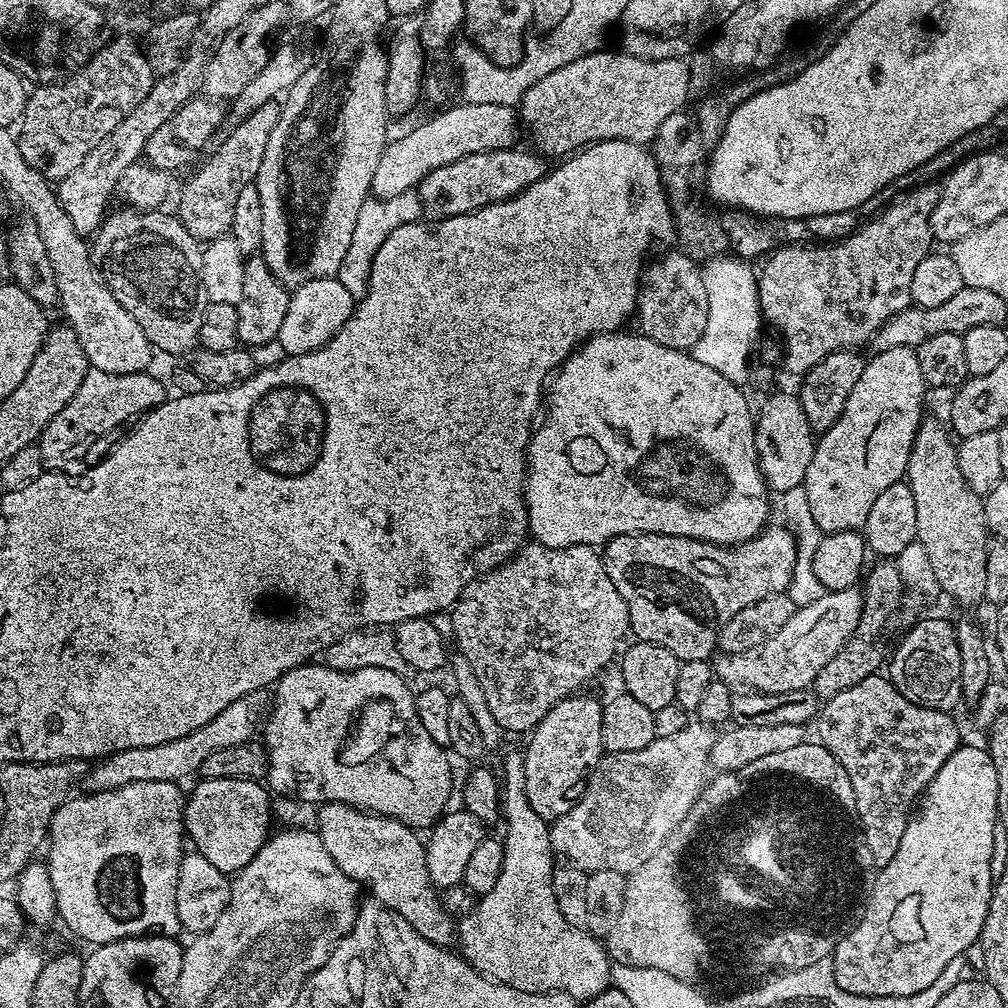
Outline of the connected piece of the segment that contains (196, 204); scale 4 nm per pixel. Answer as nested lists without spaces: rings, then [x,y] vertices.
[[[276,102],[258,106],[258,110],[231,129],[233,132],[217,146],[216,153],[185,182],[180,192],[178,215],[195,240],[207,242],[231,229],[238,194],[255,181],[258,166],[262,166],[262,154],[266,154],[266,142],[270,142],[270,130],[274,130],[280,110],[281,105]]]

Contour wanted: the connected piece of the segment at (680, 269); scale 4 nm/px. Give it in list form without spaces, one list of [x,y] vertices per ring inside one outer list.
[[[679,250],[649,263],[640,274],[640,289],[636,295],[635,319],[640,319],[639,331],[662,346],[688,352],[703,334],[707,322],[707,296],[701,265]]]

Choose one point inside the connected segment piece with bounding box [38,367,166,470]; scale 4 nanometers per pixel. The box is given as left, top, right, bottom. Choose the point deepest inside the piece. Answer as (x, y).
(104, 401)

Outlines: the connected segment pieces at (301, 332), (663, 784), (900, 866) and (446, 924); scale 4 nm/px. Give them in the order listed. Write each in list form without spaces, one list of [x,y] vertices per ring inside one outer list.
[[[327,276],[314,282],[306,282],[290,295],[290,306],[282,322],[279,334],[280,351],[284,356],[310,354],[330,342],[338,330],[352,317],[354,298],[338,278]]]
[[[690,722],[678,734],[670,738],[657,736],[650,746],[629,752],[609,752],[601,756],[598,766],[584,785],[582,798],[566,814],[562,814],[551,825],[552,850],[582,871],[618,870],[625,874],[638,870],[646,858],[658,854],[658,850],[670,838],[674,826],[690,814],[709,779],[708,755],[712,749],[714,732],[707,724]]]
[[[961,746],[946,758],[942,770],[934,774],[924,789],[894,858],[875,873],[860,919],[830,953],[834,978],[842,990],[859,996],[918,994],[918,990],[926,990],[934,983],[952,959],[964,956],[969,946],[979,941],[994,883],[992,855],[996,852],[998,833],[997,802],[998,770],[994,770],[987,747]]]
[[[321,804],[315,812],[315,831],[338,870],[367,891],[369,888],[374,899],[381,900],[385,904],[381,905],[407,927],[418,930],[422,938],[441,946],[451,945],[451,940],[453,943],[457,921],[442,906],[438,889],[426,870],[425,841],[419,840],[413,829],[401,820],[369,814],[348,804]]]

